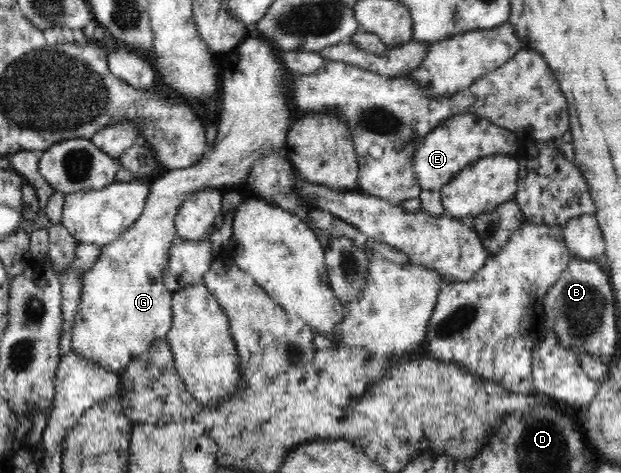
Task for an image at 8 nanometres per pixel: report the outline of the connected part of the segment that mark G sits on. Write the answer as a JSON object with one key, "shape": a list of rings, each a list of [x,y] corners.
{"shape":[[[250,32],[236,46],[225,64],[221,80],[223,103],[220,111],[218,133],[211,148],[204,153],[197,164],[189,168],[168,171],[150,183],[150,193],[140,218],[132,224],[118,240],[103,247],[97,262],[84,274],[82,297],[72,328],[72,346],[83,358],[120,374],[139,355],[147,352],[155,339],[166,336],[173,324],[173,291],[164,283],[164,272],[169,260],[169,252],[176,237],[175,220],[183,203],[193,194],[205,190],[237,189],[245,186],[253,165],[267,155],[282,153],[286,146],[287,130],[295,117],[291,107],[291,92],[285,85],[285,67],[280,58],[280,50],[272,42],[258,33]]]}

